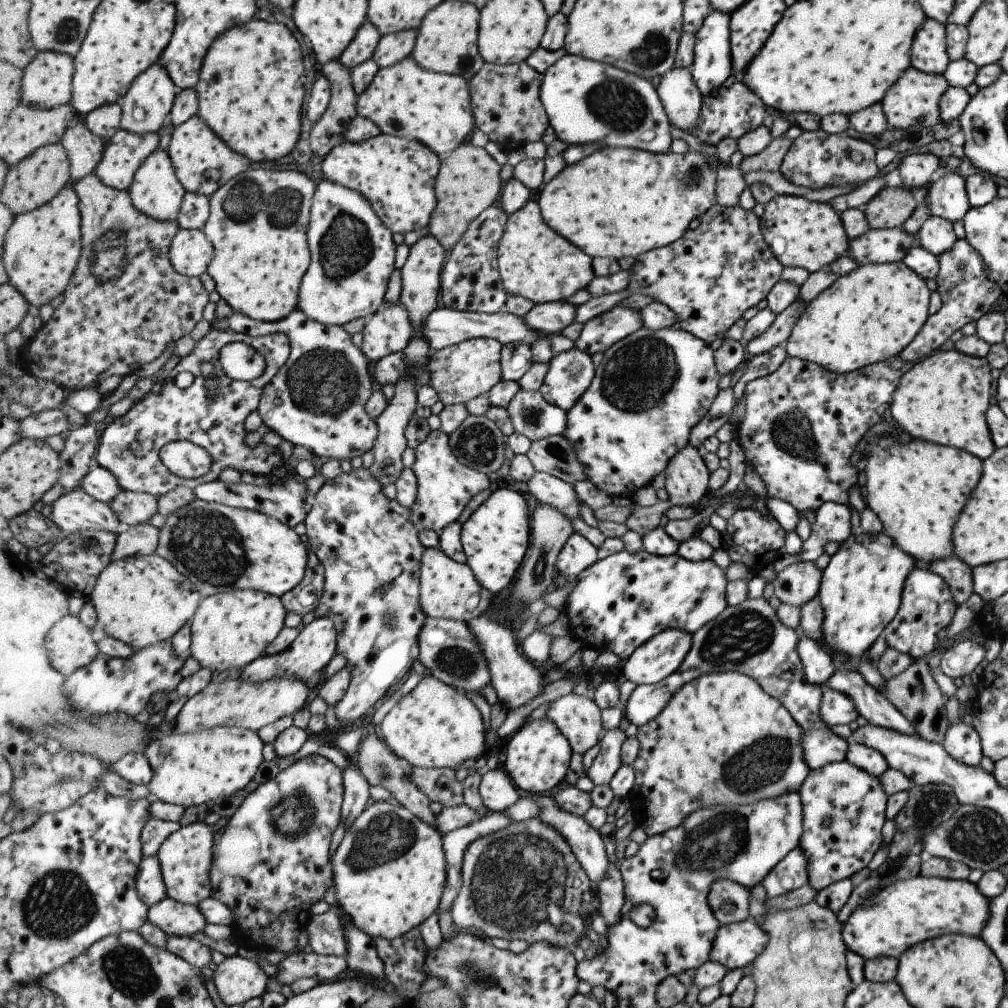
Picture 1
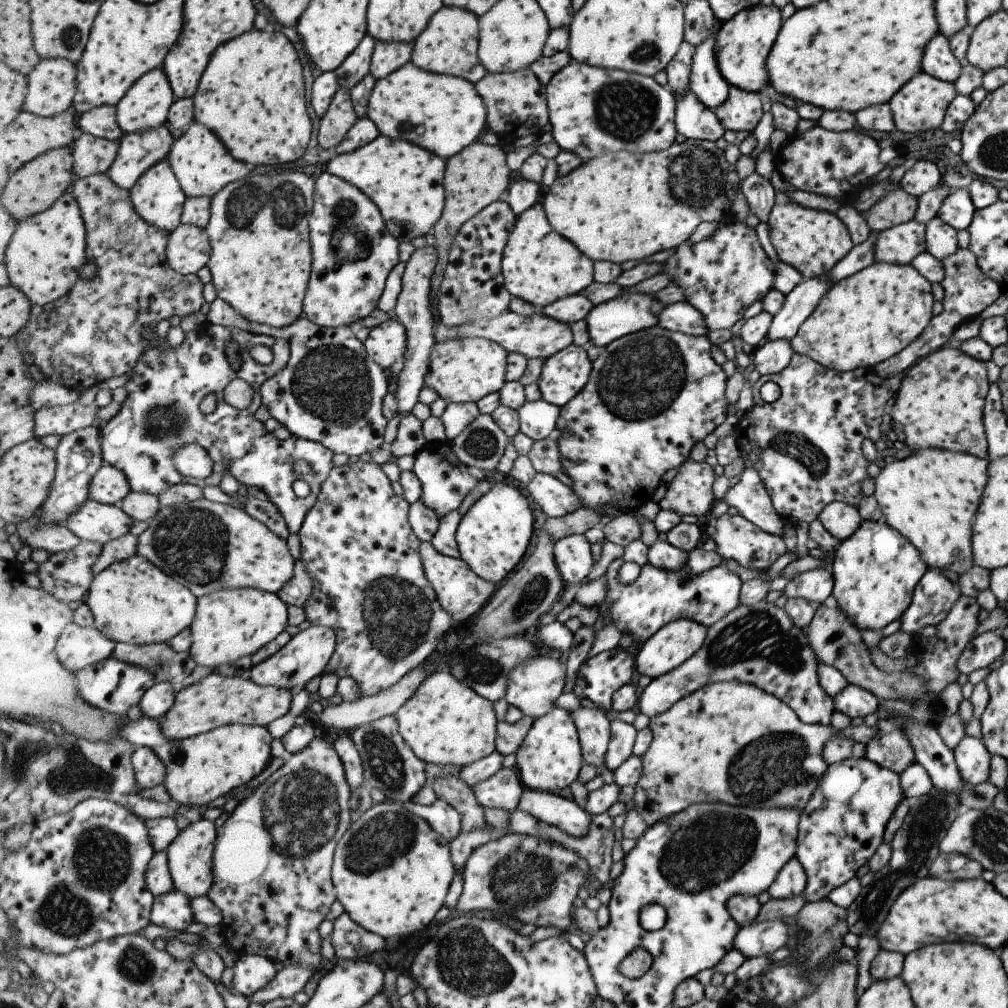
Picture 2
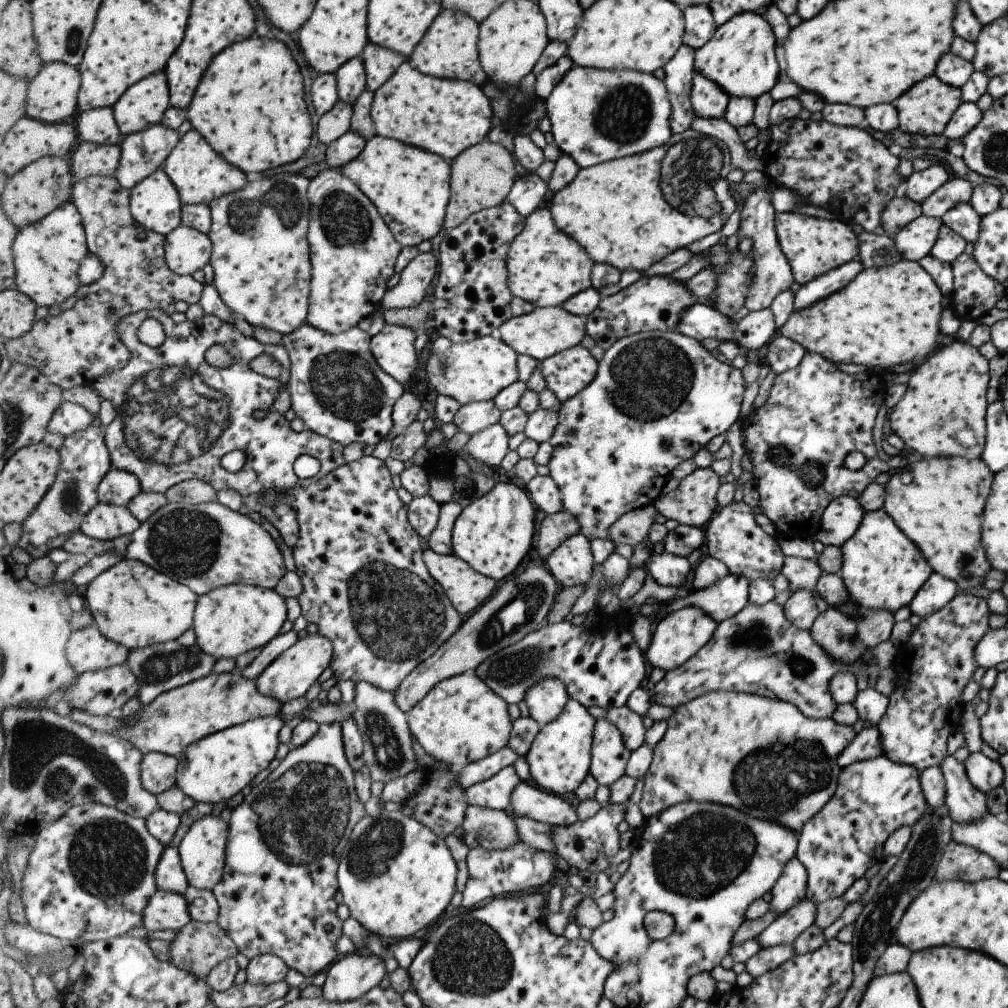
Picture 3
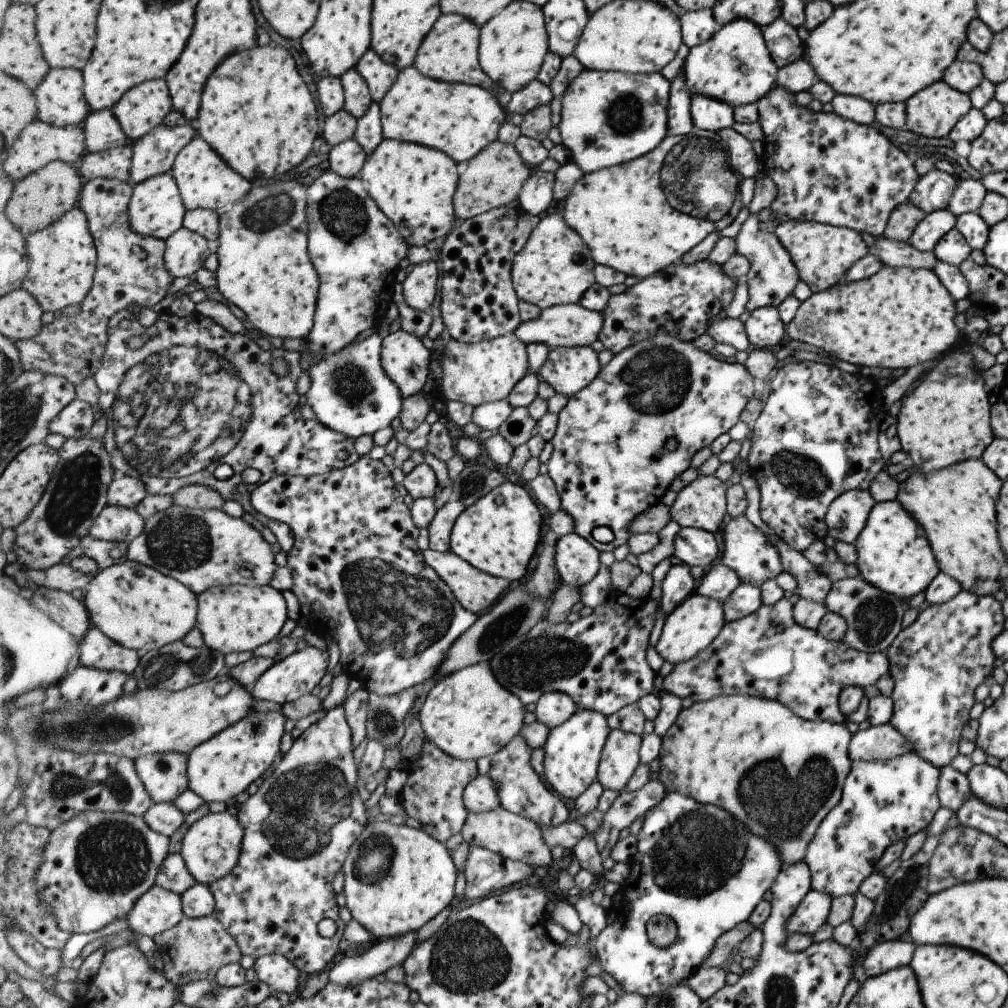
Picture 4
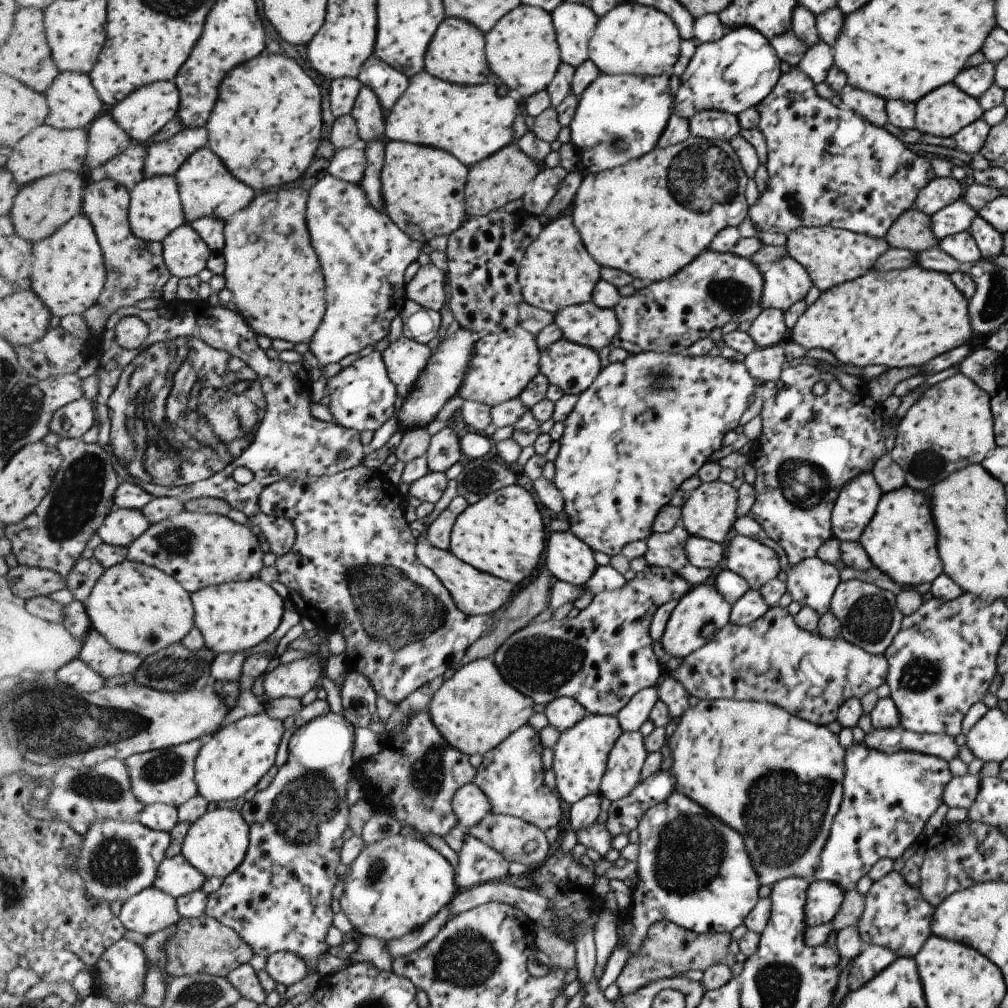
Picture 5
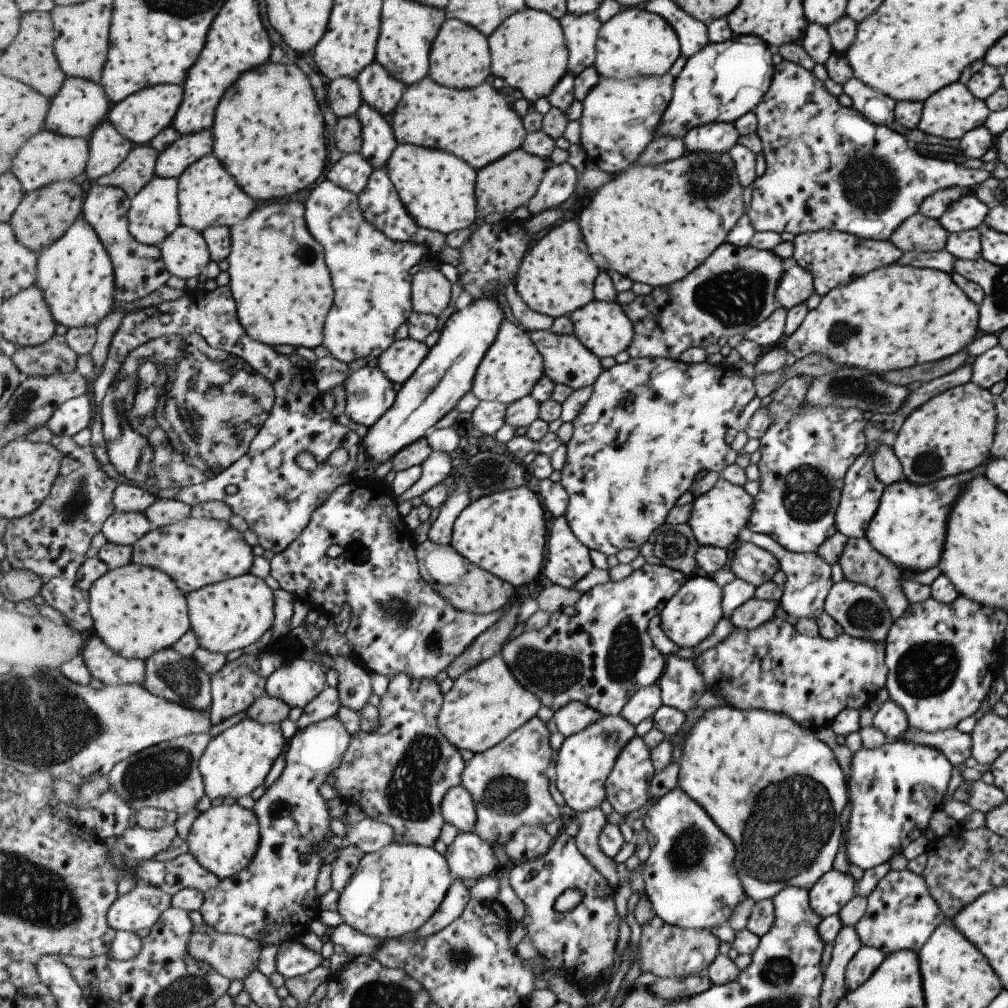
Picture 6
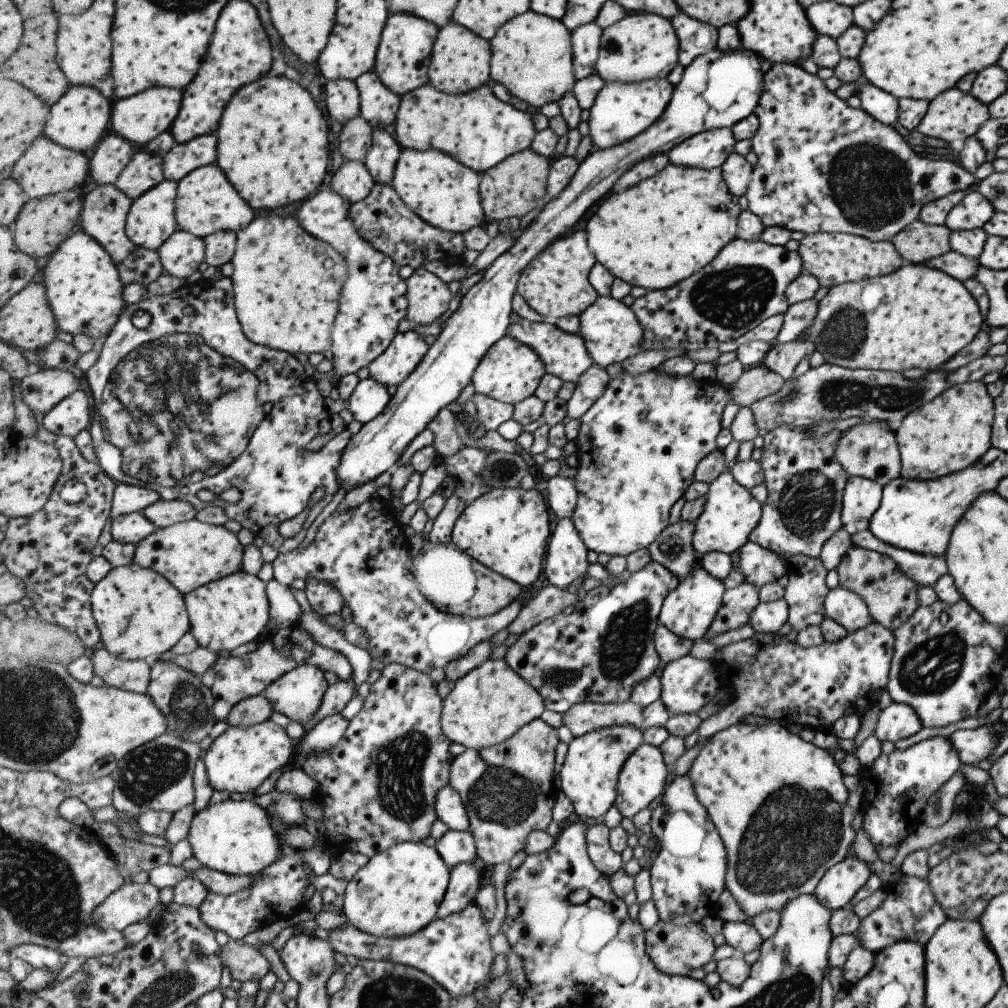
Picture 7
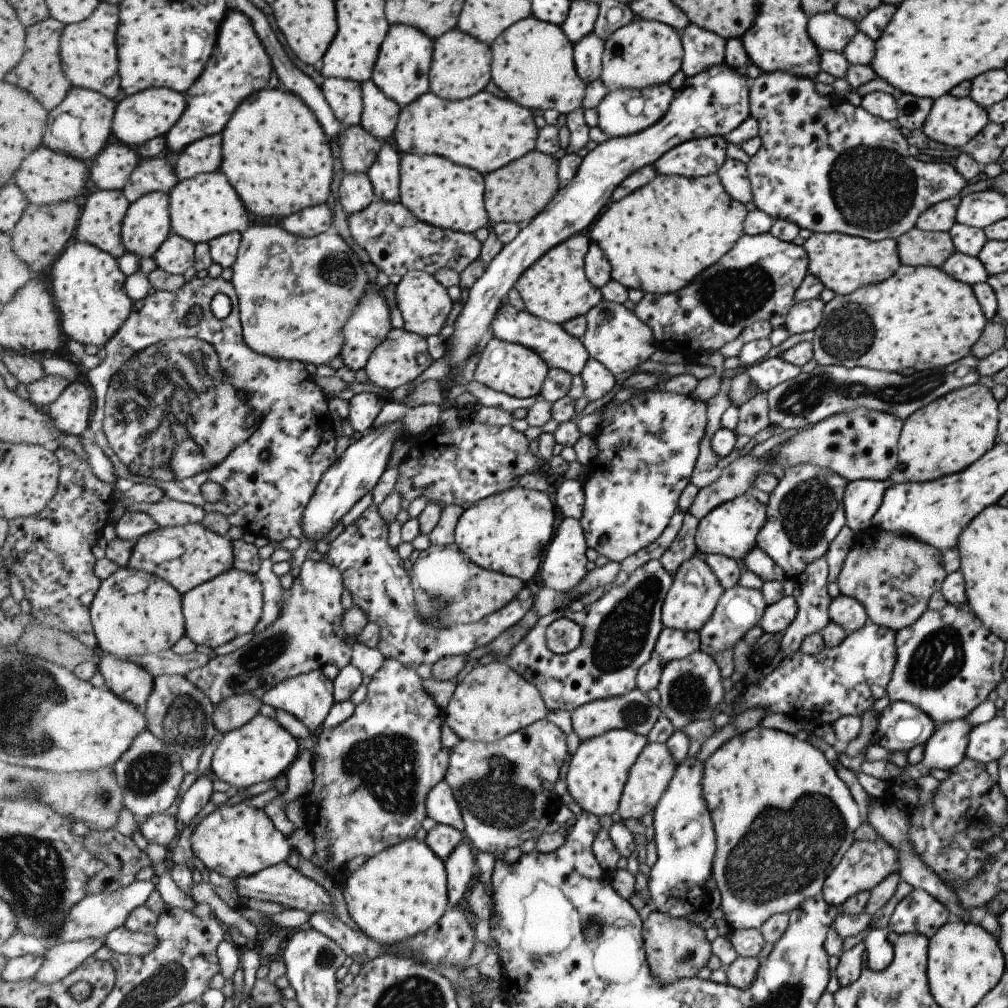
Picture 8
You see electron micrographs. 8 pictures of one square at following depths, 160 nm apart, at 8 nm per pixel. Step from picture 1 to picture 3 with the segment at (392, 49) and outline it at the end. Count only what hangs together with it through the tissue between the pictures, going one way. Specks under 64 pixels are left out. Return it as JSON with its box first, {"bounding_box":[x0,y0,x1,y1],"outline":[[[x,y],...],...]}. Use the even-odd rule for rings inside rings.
{"bounding_box":[362,42,408,92],"outline":[[[369,42],[362,57],[366,64],[366,83],[373,92],[379,90],[408,60],[405,55]]]}

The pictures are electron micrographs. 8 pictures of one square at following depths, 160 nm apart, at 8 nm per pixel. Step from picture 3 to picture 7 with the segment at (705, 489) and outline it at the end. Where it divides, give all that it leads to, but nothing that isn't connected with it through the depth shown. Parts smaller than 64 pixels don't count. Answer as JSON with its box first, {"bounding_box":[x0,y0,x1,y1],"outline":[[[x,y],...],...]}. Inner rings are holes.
{"bounding_box":[694,469,761,557],"outline":[[[727,469],[723,472],[723,474],[710,486],[705,510],[696,522],[694,547],[700,557],[715,551],[727,554],[740,552],[743,546],[750,541],[751,531],[755,528],[760,517],[760,508],[761,505],[751,496],[751,491],[734,477],[731,470]]]}

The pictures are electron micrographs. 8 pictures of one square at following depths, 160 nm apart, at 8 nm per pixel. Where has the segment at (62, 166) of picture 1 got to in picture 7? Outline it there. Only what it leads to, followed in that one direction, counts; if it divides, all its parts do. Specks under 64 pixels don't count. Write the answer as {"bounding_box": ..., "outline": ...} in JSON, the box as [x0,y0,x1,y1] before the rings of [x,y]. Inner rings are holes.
{"bounding_box":[13,191,84,259],"outline":[[[65,191],[44,199],[30,199],[13,224],[15,242],[25,254],[47,259],[71,236],[71,230],[76,230],[83,207],[84,202],[75,192]]]}

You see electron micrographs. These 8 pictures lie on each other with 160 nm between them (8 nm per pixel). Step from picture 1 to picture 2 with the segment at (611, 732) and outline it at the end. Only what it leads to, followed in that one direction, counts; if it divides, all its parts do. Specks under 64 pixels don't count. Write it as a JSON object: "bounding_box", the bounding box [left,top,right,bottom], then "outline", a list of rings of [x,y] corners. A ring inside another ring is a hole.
{"bounding_box":[607,720,638,772],"outline":[[[612,720],[612,737],[607,753],[608,767],[615,772],[631,755],[634,754],[638,731],[633,724],[623,720]]]}

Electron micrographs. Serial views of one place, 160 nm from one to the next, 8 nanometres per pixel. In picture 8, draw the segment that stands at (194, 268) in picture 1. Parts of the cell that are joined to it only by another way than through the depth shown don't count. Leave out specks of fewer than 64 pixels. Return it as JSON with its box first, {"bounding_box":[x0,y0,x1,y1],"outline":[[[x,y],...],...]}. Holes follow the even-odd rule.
{"bounding_box":[154,232,196,275],"outline":[[[171,232],[155,253],[154,259],[163,270],[174,275],[182,275],[195,266],[196,246],[193,241]]]}

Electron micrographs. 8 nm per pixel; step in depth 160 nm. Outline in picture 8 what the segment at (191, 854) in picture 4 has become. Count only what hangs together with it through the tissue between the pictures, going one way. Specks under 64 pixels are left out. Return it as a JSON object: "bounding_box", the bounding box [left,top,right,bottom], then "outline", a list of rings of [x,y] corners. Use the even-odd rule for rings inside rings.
{"bounding_box":[191,802,316,882],"outline":[[[242,802],[217,807],[207,815],[191,834],[191,848],[201,873],[218,872],[235,882],[285,862],[291,850],[311,861],[316,851],[316,842],[307,827],[295,831],[290,837],[285,836],[285,833],[274,825],[265,809],[254,808]]]}

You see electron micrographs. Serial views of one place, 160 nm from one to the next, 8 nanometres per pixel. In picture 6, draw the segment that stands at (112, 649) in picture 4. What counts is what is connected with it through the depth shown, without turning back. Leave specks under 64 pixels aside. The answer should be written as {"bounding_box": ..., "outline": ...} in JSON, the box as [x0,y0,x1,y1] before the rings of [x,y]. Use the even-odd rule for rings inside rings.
{"bounding_box":[83,634,146,685],"outline":[[[92,634],[88,639],[83,656],[91,674],[105,685],[143,685],[146,679],[146,661],[128,659],[117,654],[103,639]]]}

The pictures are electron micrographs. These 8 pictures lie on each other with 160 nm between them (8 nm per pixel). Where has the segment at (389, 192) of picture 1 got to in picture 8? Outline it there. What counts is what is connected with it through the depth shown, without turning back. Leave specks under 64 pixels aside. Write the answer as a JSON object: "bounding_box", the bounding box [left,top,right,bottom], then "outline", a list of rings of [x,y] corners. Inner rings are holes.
{"bounding_box":[399,153,490,234],"outline":[[[405,153],[400,174],[399,202],[419,220],[436,227],[473,234],[488,227],[490,218],[486,209],[486,177],[478,170],[458,165],[443,155]]]}

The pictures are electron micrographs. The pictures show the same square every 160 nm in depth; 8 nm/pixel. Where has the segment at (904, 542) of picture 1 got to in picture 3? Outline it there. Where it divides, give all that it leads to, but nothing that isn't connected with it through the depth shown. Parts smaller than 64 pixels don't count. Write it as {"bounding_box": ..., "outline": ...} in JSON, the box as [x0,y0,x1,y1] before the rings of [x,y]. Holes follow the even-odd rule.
{"bounding_box":[882,457,993,593],"outline":[[[965,457],[923,458],[909,465],[903,464],[895,470],[884,486],[884,503],[882,508],[900,531],[920,550],[928,561],[932,572],[939,573],[952,580],[961,593],[977,588],[984,581],[990,568],[981,542],[982,512],[987,495],[992,485],[993,473],[979,459]]]}

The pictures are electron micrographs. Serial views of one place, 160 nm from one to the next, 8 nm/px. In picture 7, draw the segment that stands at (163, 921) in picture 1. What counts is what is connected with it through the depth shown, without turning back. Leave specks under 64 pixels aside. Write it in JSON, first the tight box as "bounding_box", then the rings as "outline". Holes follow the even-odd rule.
{"bounding_box":[94,881,160,931],"outline":[[[127,881],[94,910],[96,925],[104,931],[124,931],[147,918],[159,902],[160,888],[157,885]]]}

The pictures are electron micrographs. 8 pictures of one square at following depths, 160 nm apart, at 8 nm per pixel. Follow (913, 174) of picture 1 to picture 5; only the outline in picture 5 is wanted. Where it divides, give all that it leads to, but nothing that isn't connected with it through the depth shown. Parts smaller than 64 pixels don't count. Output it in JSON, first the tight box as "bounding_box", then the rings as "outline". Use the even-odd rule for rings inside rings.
{"bounding_box":[913,177,963,217],"outline":[[[936,177],[931,179],[915,197],[913,206],[928,217],[939,209],[955,202],[963,193],[958,180],[953,177]]]}

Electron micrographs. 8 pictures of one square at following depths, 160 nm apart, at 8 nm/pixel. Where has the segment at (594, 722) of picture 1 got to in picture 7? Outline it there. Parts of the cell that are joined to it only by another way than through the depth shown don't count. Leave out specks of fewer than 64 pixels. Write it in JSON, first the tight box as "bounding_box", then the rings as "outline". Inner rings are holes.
{"bounding_box":[616,743,671,818],"outline":[[[643,743],[626,762],[620,774],[618,784],[618,797],[616,798],[616,808],[625,818],[635,818],[641,810],[645,810],[653,800],[664,795],[667,786],[667,776],[671,768],[668,766],[666,758],[660,747]]]}

